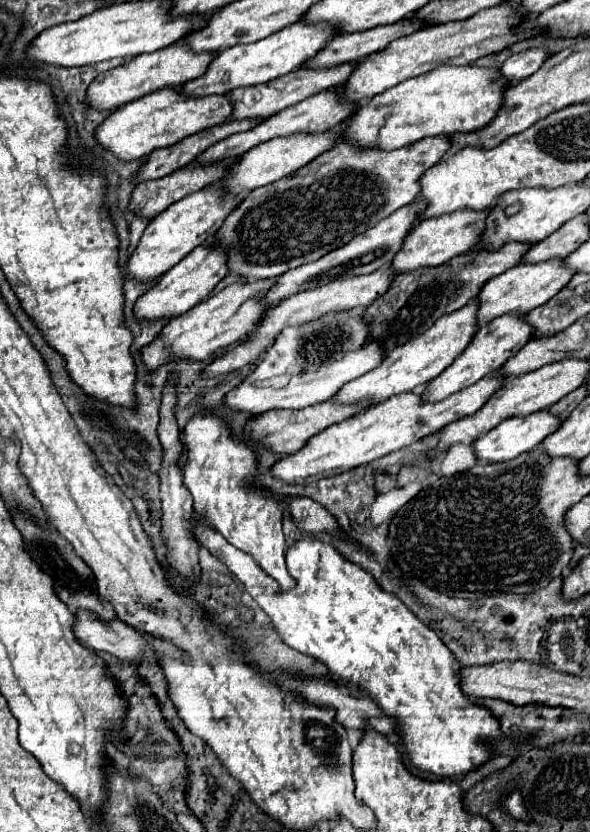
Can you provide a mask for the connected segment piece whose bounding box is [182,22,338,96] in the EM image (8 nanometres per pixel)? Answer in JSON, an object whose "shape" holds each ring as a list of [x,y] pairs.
{"shape":[[[328,22],[320,24],[290,24],[288,28],[282,28],[280,32],[258,40],[254,44],[240,44],[232,46],[228,50],[222,50],[216,54],[212,64],[208,66],[208,72],[202,78],[190,80],[182,86],[182,92],[186,96],[208,96],[208,94],[228,94],[234,88],[240,86],[254,86],[268,80],[274,80],[278,76],[284,76],[292,70],[298,70],[304,62],[314,58],[332,38],[338,36],[338,28],[334,28]]]}

